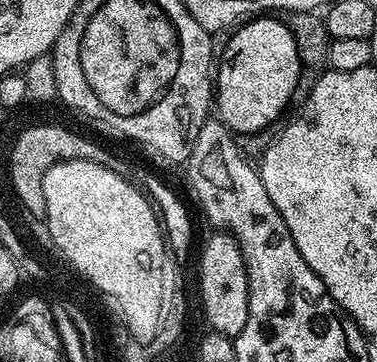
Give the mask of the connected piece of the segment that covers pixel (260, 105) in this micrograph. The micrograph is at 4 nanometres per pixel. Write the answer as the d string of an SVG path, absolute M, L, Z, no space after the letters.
M256 16L245 22L248 23L244 27L241 25L235 31L237 34L229 40L224 55L221 58L219 55L218 69L214 74L215 113L220 113L217 114L219 121L236 136L257 134L260 130L269 129L273 125L272 121L284 109L289 109L292 93L300 75L300 57L298 48L294 44L294 36L290 36L288 29L279 20L272 16Z

